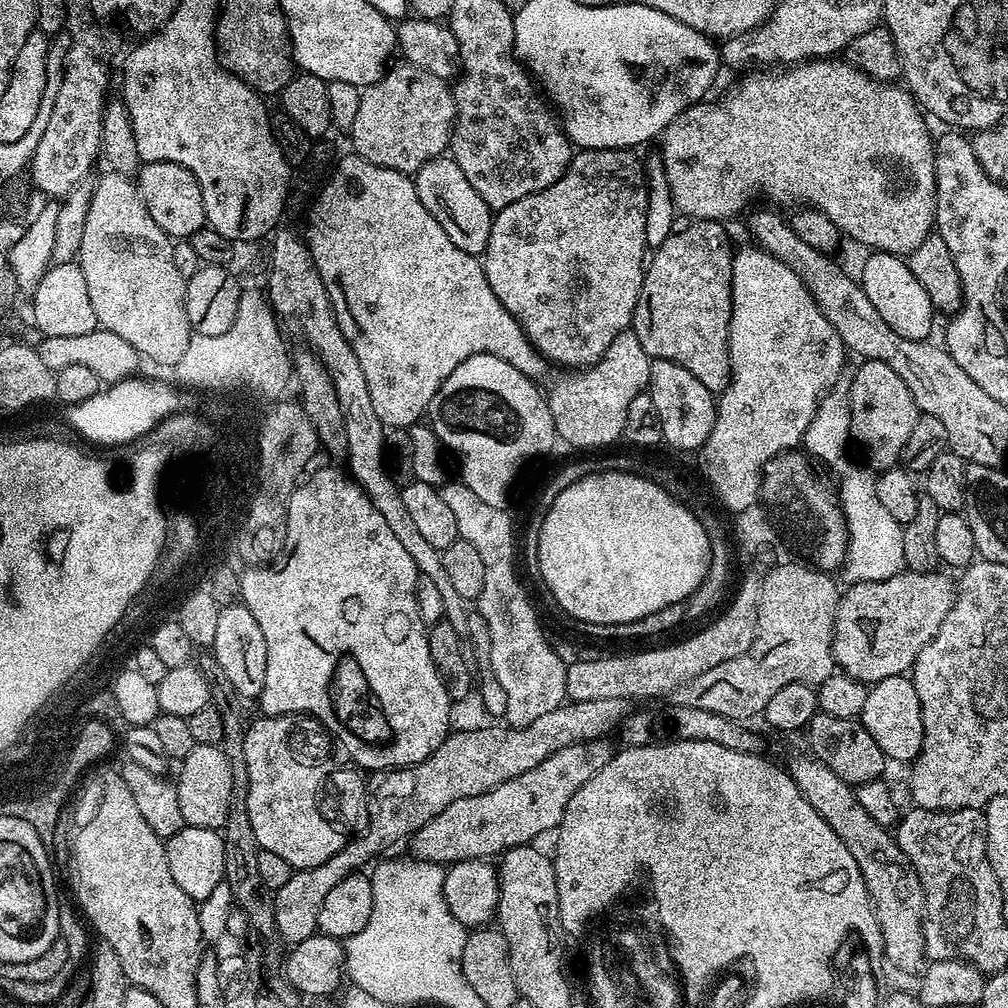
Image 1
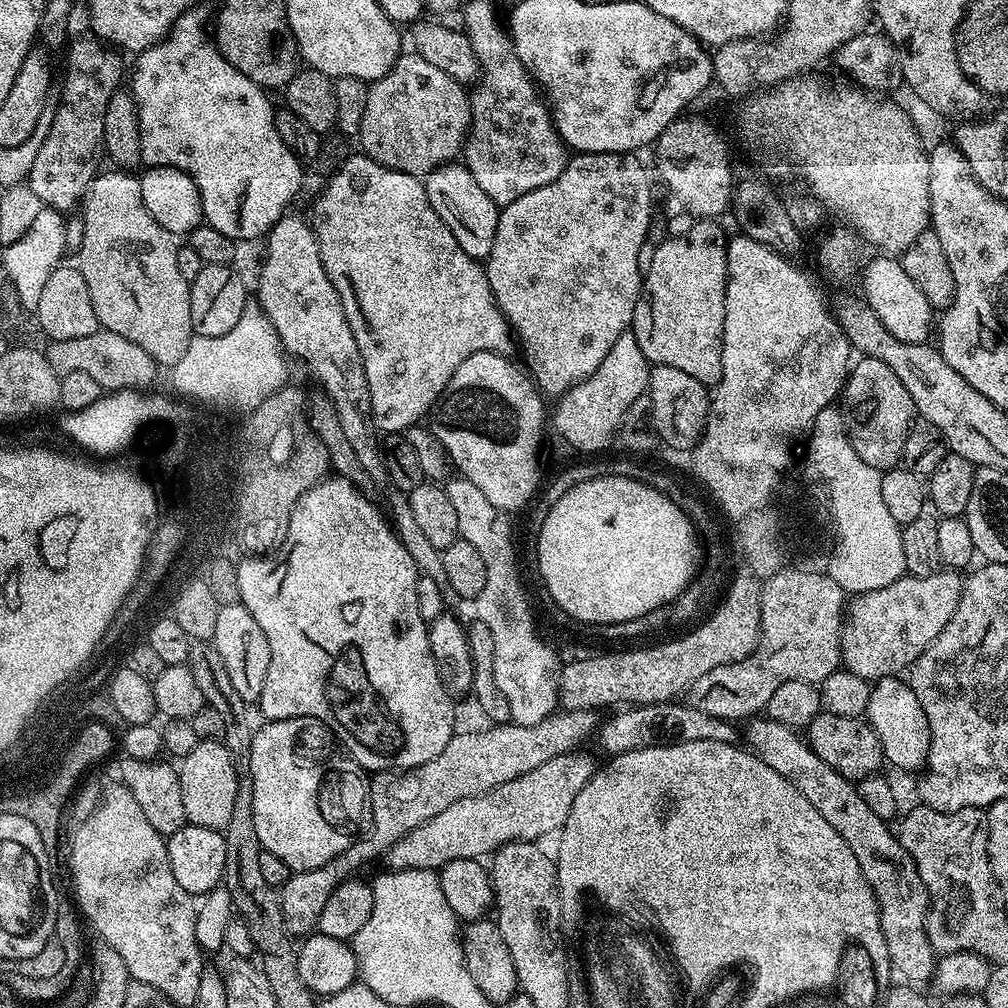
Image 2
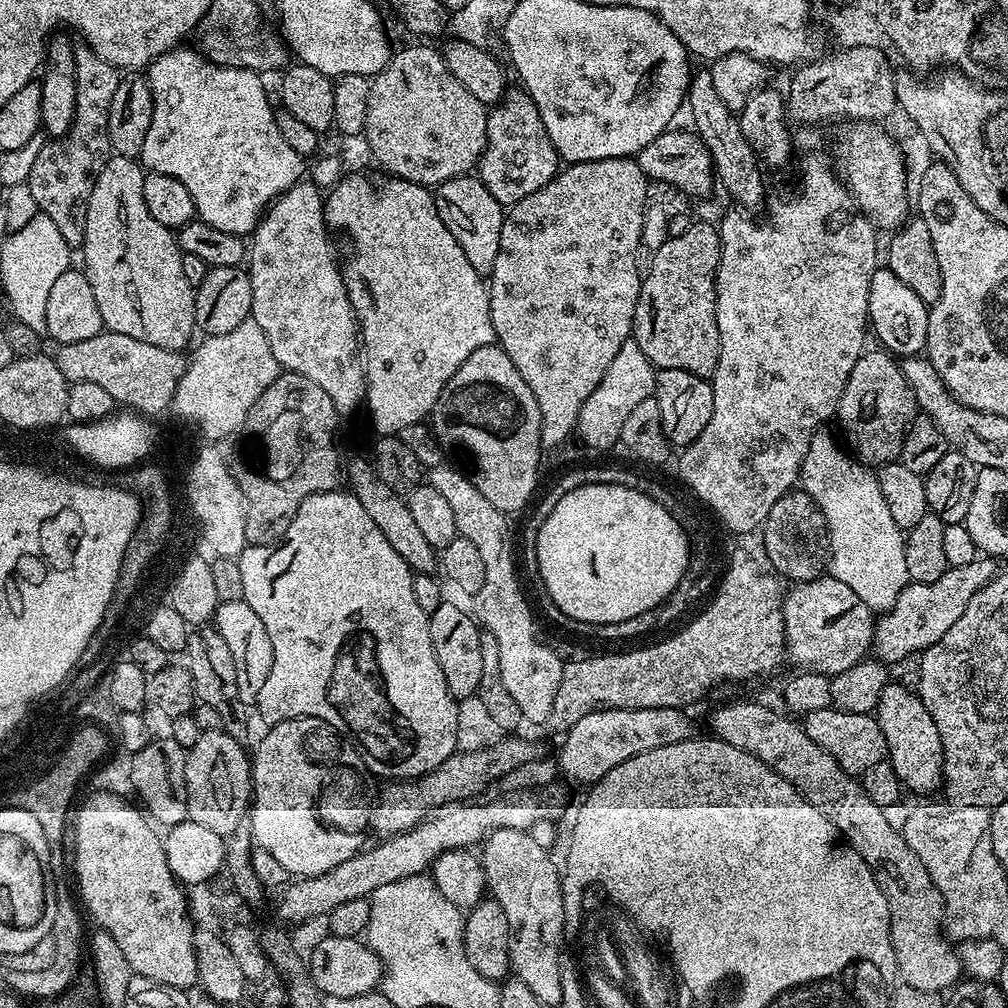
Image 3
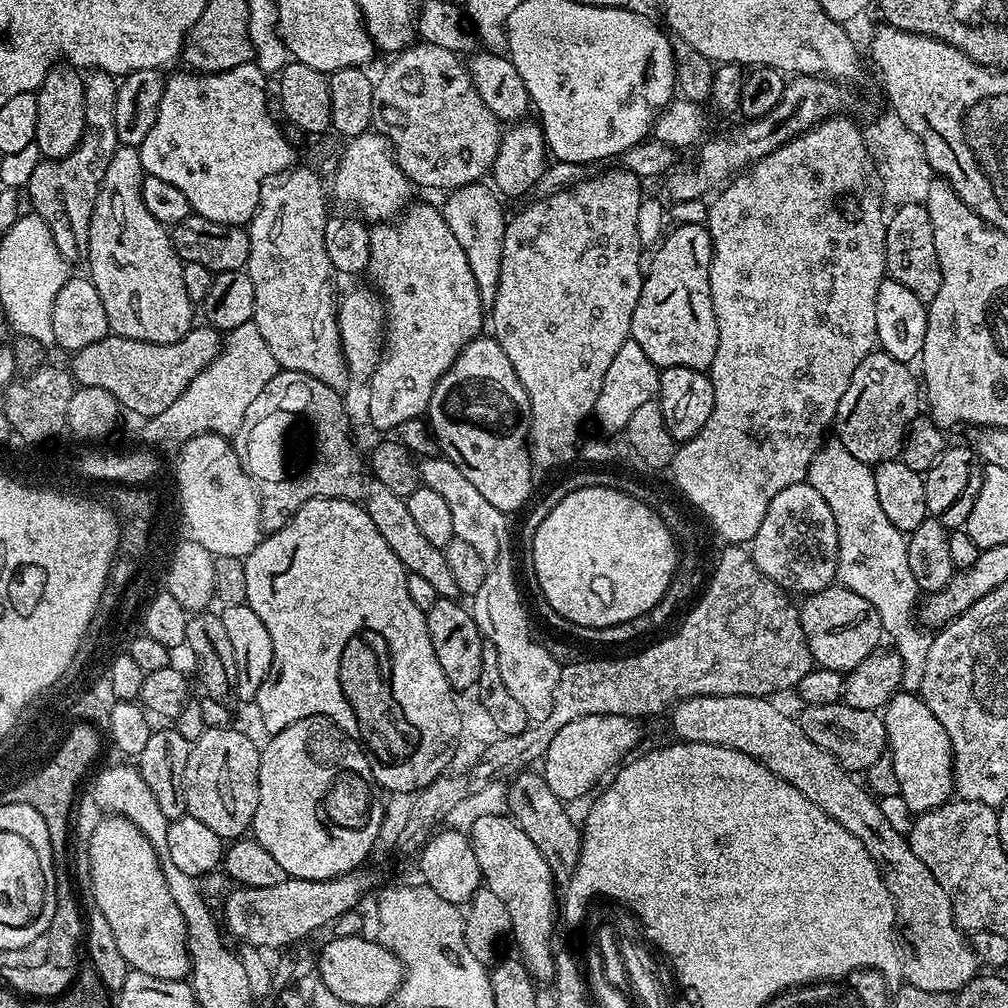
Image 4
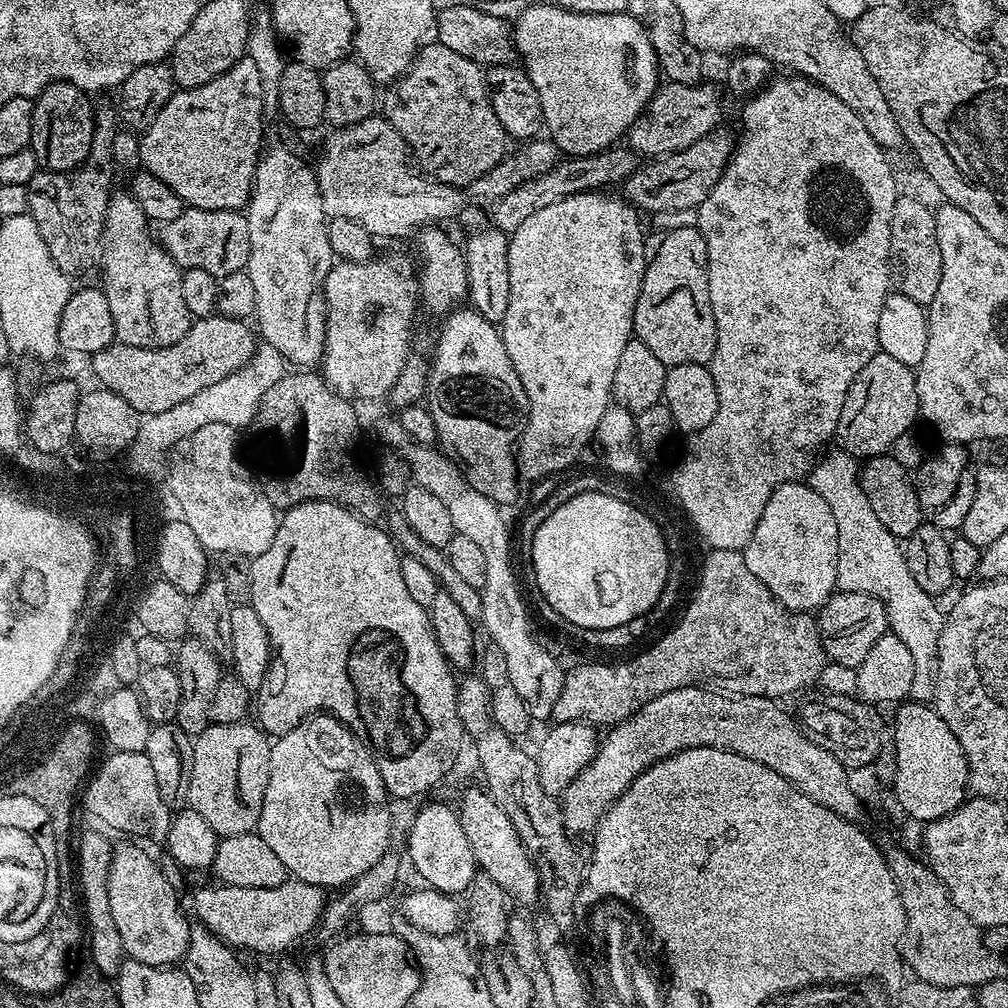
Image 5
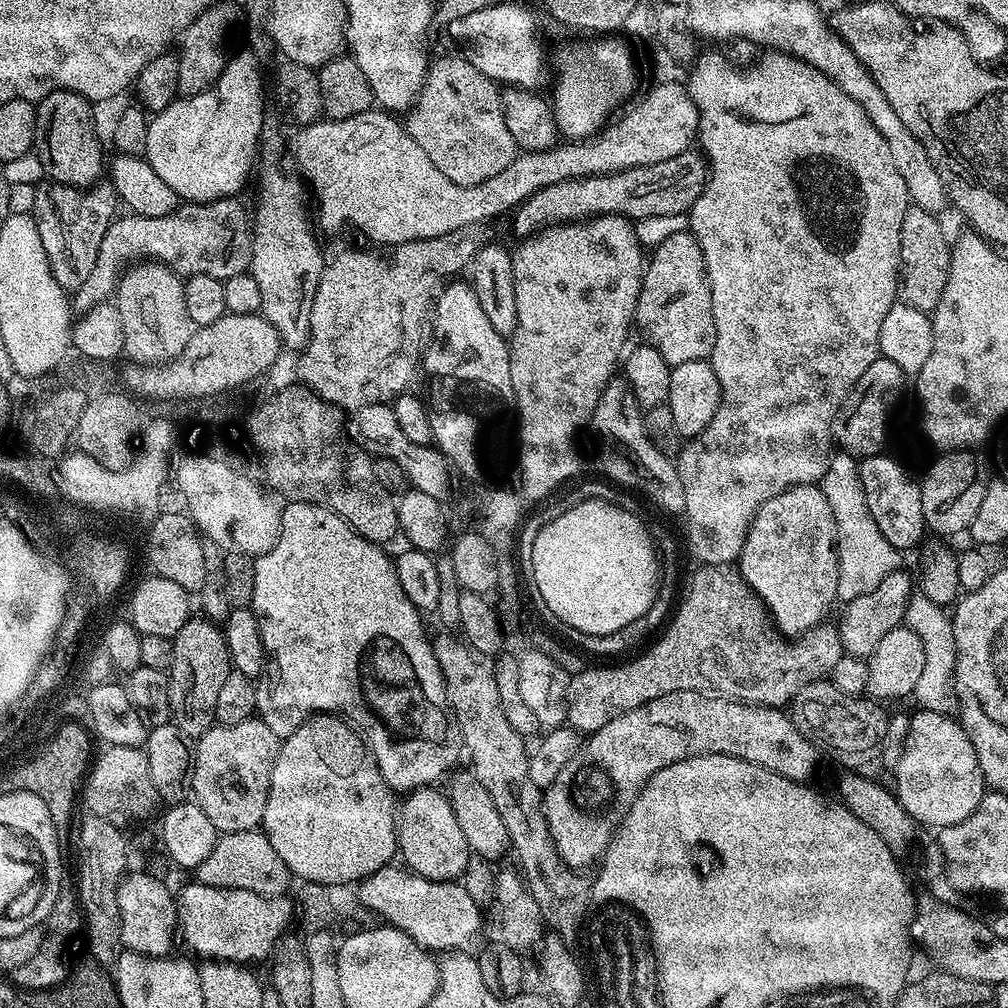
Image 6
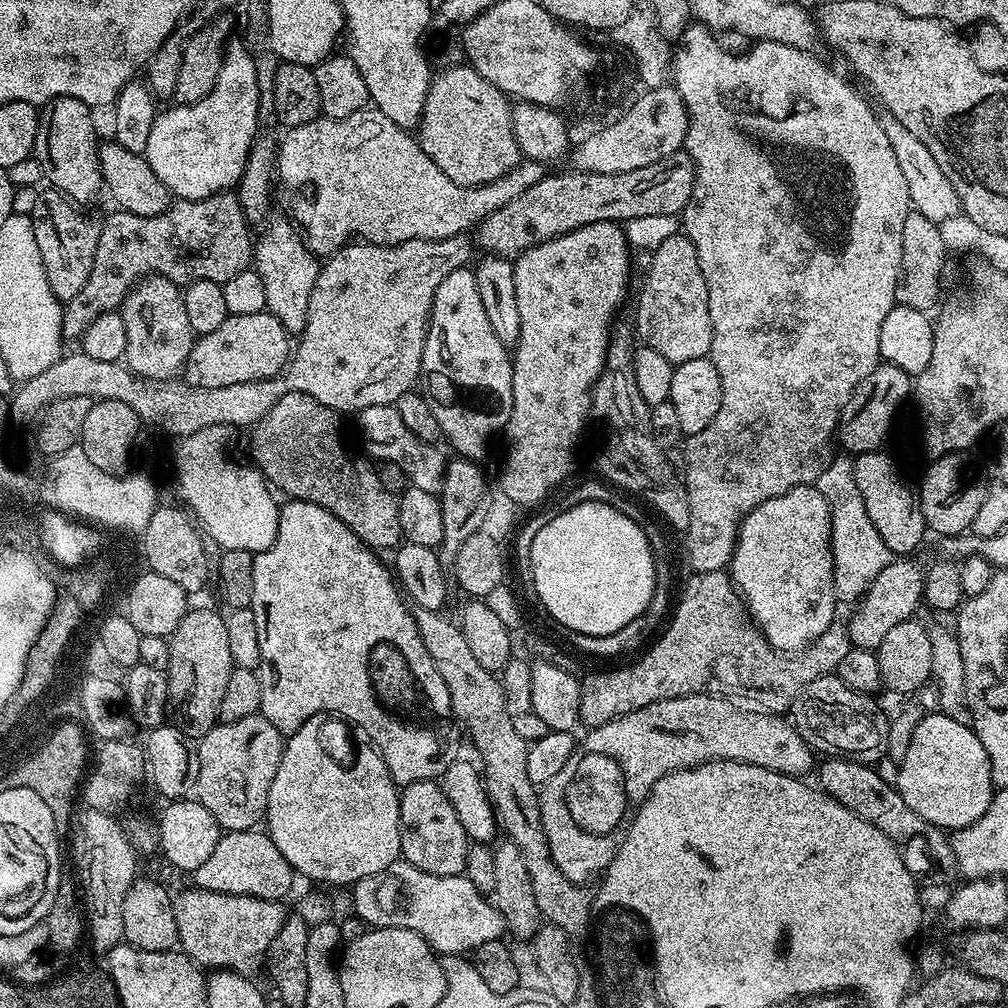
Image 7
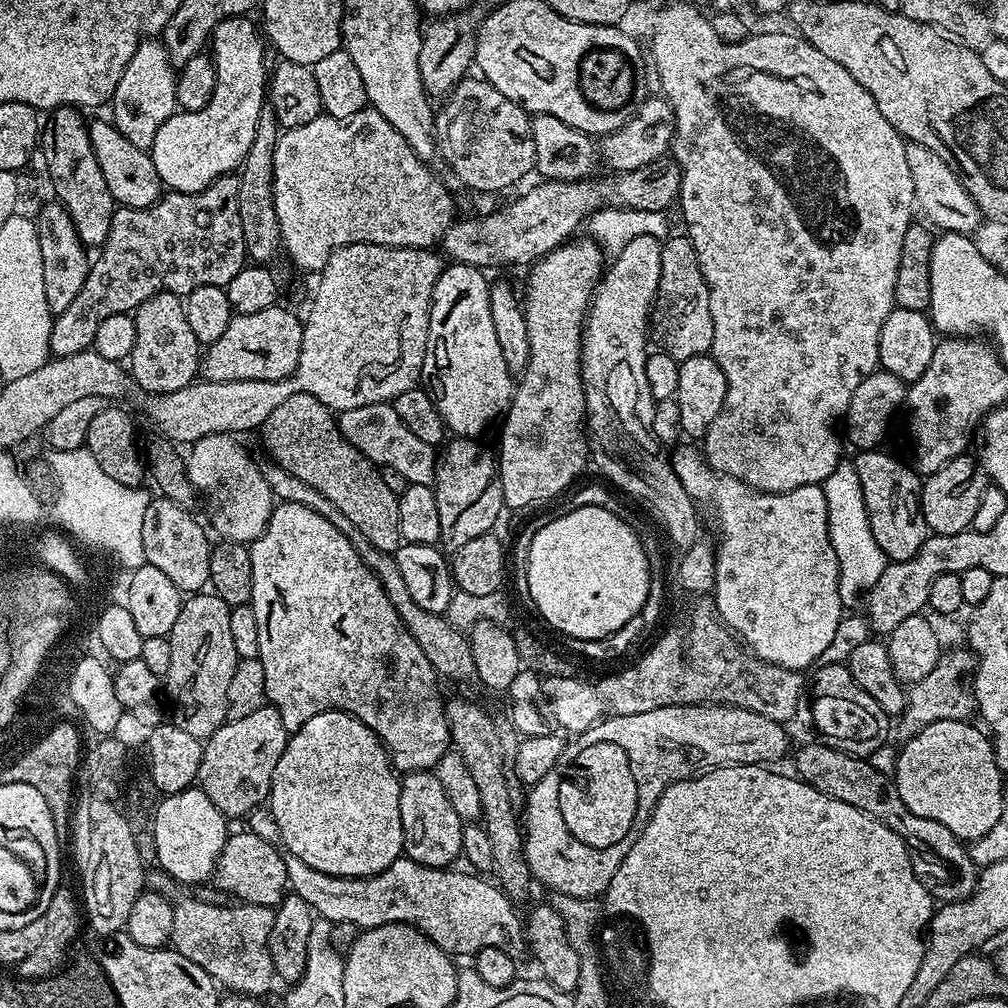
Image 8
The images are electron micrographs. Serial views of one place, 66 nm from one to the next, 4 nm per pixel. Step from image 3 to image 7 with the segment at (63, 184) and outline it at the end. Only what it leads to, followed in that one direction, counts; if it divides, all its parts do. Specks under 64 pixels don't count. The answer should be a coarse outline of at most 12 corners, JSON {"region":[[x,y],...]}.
{"region":[[40,190],[31,214],[50,290],[82,290],[99,219]]}

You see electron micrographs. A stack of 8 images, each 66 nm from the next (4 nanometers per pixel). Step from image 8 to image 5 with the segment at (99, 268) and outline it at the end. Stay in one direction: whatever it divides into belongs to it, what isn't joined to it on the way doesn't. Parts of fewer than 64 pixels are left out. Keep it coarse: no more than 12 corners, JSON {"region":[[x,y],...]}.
{"region":[[185,207],[158,239],[181,269],[245,271],[248,217]]}

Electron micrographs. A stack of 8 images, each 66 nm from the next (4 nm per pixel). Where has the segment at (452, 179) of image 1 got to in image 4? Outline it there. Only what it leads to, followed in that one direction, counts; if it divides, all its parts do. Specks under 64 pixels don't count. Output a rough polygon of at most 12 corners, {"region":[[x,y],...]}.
{"region":[[484,182],[453,188],[442,211],[466,250],[481,304],[496,300],[506,215]]}

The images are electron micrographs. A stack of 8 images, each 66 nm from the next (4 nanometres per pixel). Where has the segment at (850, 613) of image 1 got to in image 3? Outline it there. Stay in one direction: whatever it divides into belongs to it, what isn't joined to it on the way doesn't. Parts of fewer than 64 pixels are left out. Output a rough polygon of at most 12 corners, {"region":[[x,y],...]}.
{"region":[[995,559],[908,583],[875,621],[875,659],[895,666],[938,642],[996,577]]}

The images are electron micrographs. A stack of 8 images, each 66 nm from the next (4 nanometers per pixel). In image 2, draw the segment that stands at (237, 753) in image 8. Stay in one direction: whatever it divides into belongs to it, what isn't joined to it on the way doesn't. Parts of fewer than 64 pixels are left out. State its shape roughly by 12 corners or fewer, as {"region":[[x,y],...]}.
{"region":[[220,740],[179,761],[188,823],[224,830],[240,780]]}

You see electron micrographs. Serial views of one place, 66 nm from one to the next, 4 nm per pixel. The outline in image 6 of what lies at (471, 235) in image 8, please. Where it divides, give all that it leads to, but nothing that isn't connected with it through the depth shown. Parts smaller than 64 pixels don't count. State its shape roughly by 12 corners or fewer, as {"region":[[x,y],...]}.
{"region":[[707,159],[554,183],[518,206],[528,236],[595,215],[688,213]]}

